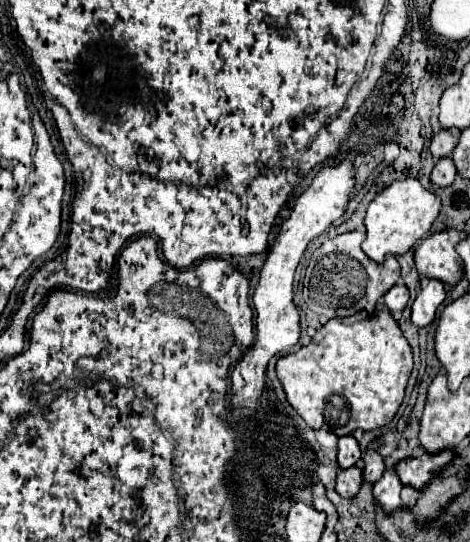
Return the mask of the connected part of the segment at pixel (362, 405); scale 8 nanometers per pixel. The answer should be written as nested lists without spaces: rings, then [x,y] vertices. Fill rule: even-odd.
[[[378,304],[374,314],[328,320],[308,346],[276,362],[276,374],[292,408],[310,428],[324,428],[338,436],[352,434],[356,428],[386,426],[404,400],[410,372],[412,348],[384,304]]]

